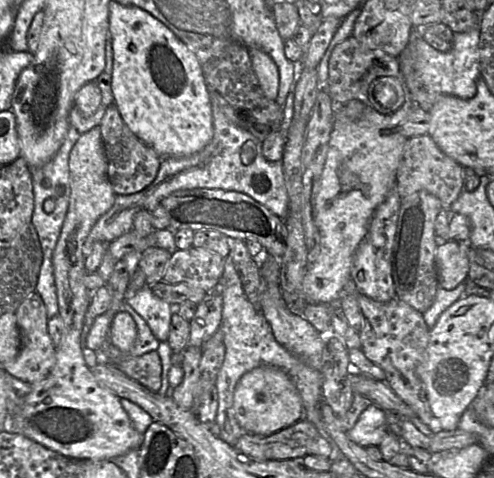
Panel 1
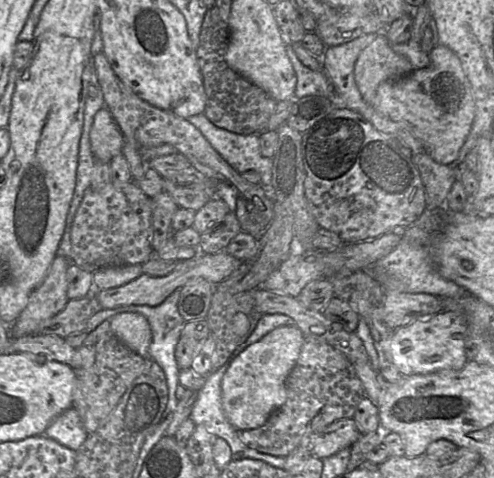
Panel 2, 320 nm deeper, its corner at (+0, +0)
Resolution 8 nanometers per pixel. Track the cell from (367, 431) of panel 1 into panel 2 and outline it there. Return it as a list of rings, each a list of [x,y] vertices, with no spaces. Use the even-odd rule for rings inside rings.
[[[353,418],[340,419],[322,432],[310,435],[299,446],[306,447],[311,456],[323,460],[345,448],[350,448],[361,435]]]

